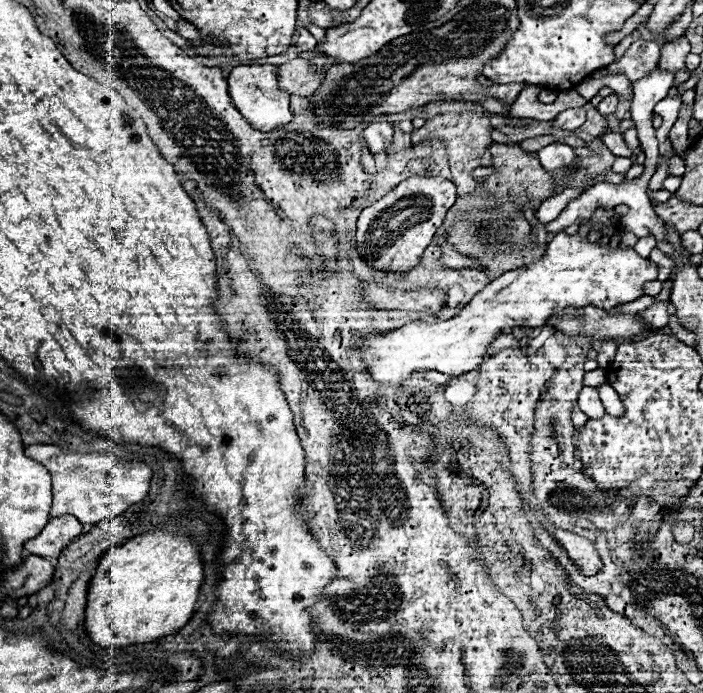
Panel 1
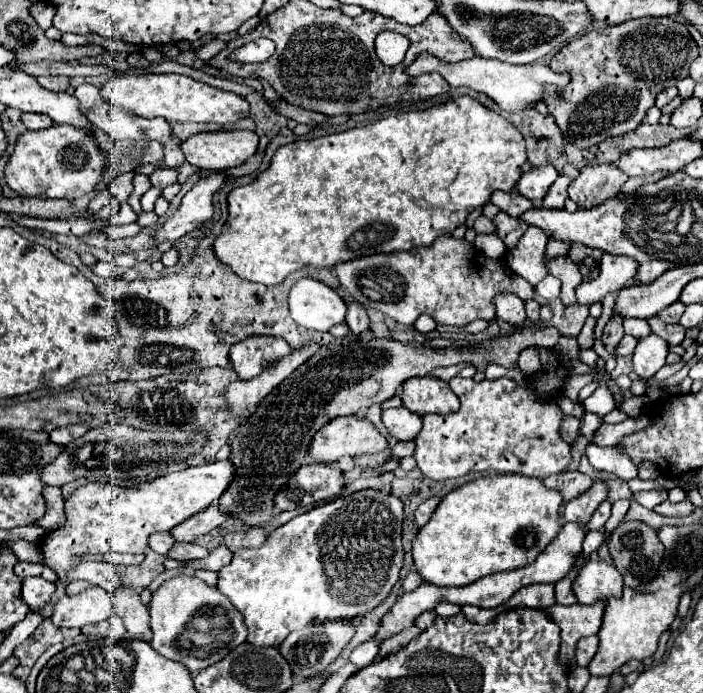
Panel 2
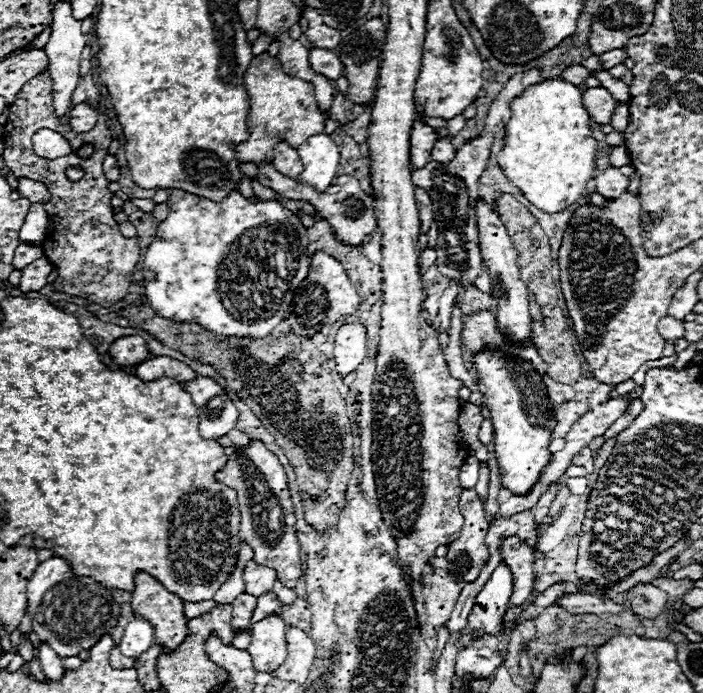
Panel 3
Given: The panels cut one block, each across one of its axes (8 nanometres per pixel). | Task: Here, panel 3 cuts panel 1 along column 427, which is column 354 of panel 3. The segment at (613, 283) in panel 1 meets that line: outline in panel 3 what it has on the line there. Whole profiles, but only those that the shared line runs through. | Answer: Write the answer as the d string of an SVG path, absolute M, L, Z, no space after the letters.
M350 322L338 328L334 338L336 372L344 378L356 370L366 358L366 328L358 322Z

